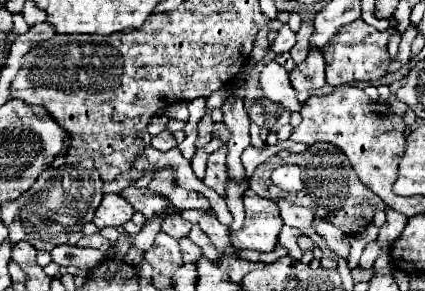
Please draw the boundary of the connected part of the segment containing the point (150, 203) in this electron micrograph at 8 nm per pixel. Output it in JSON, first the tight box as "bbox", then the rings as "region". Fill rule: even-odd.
{"bbox":[121,187,165,219],"region":[[[127,187],[127,189],[121,191],[121,195],[133,205],[135,211],[143,213],[145,219],[159,217],[165,211],[165,201],[159,195],[155,195],[151,189],[133,189],[133,187]]]}

